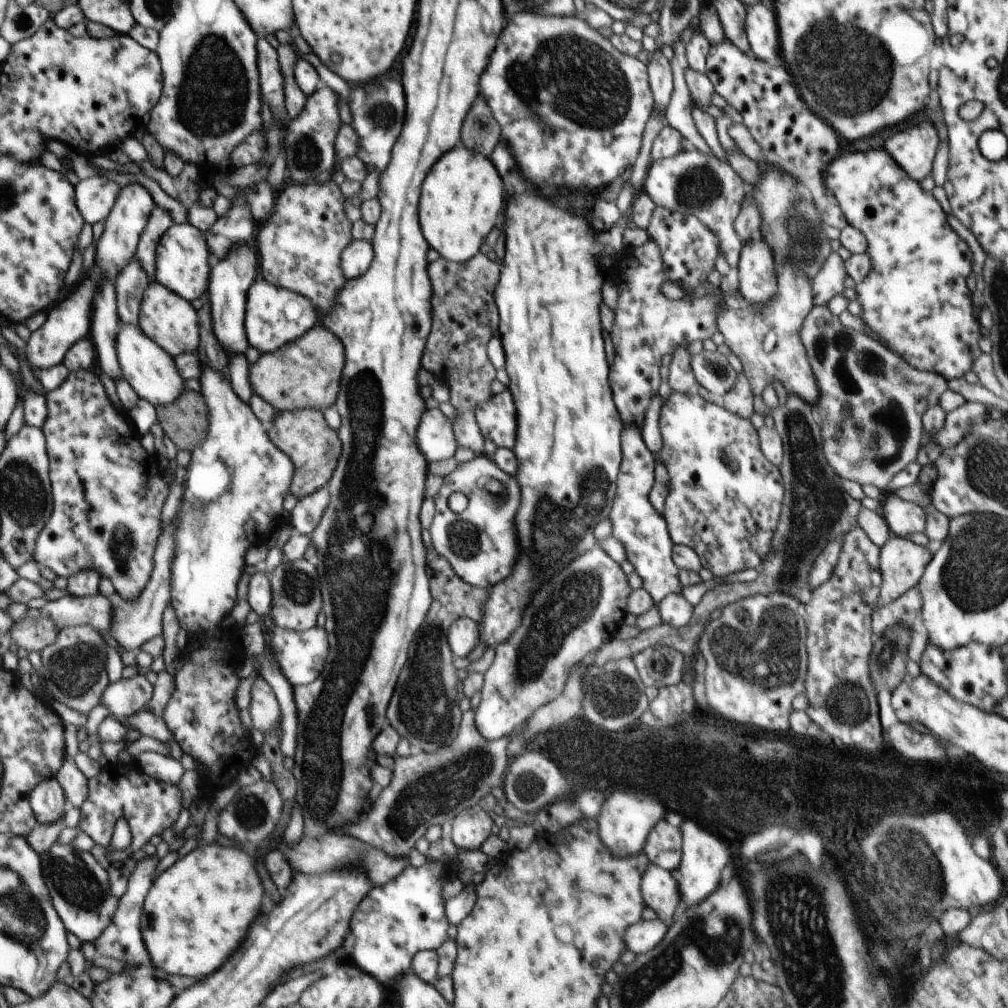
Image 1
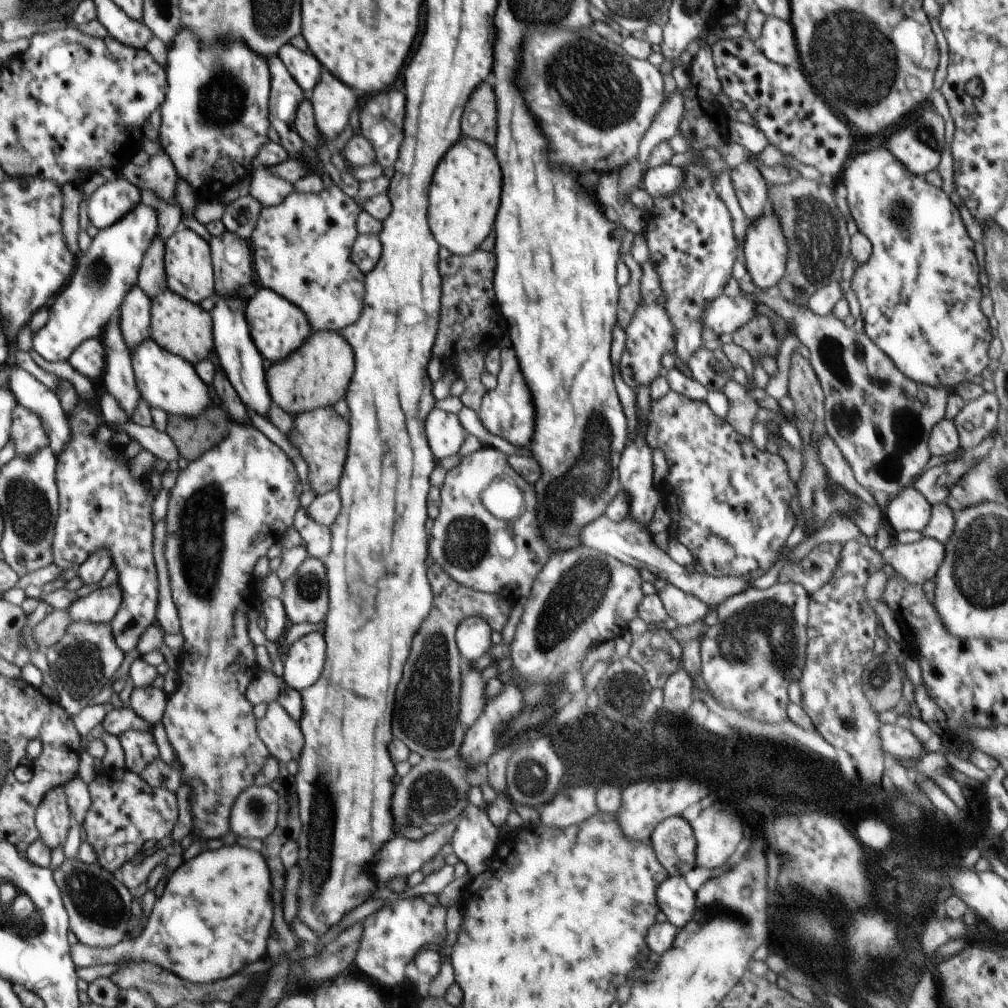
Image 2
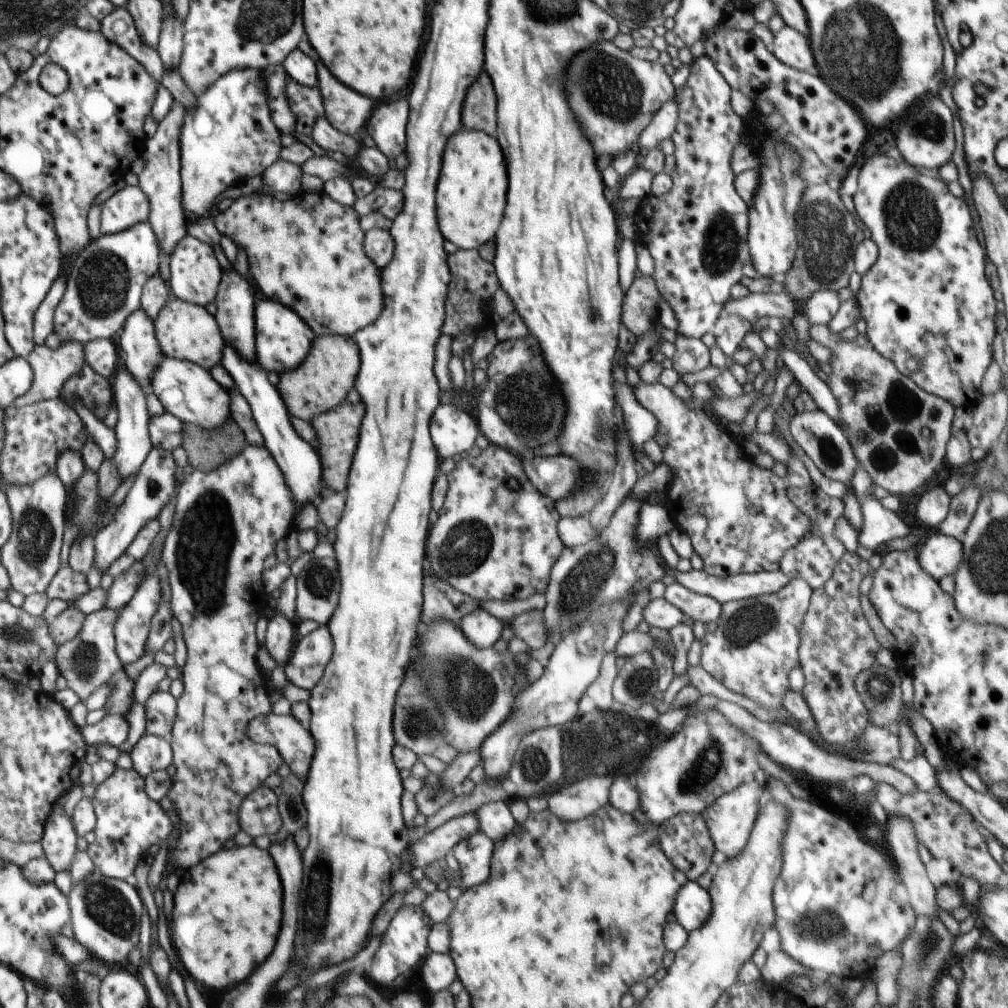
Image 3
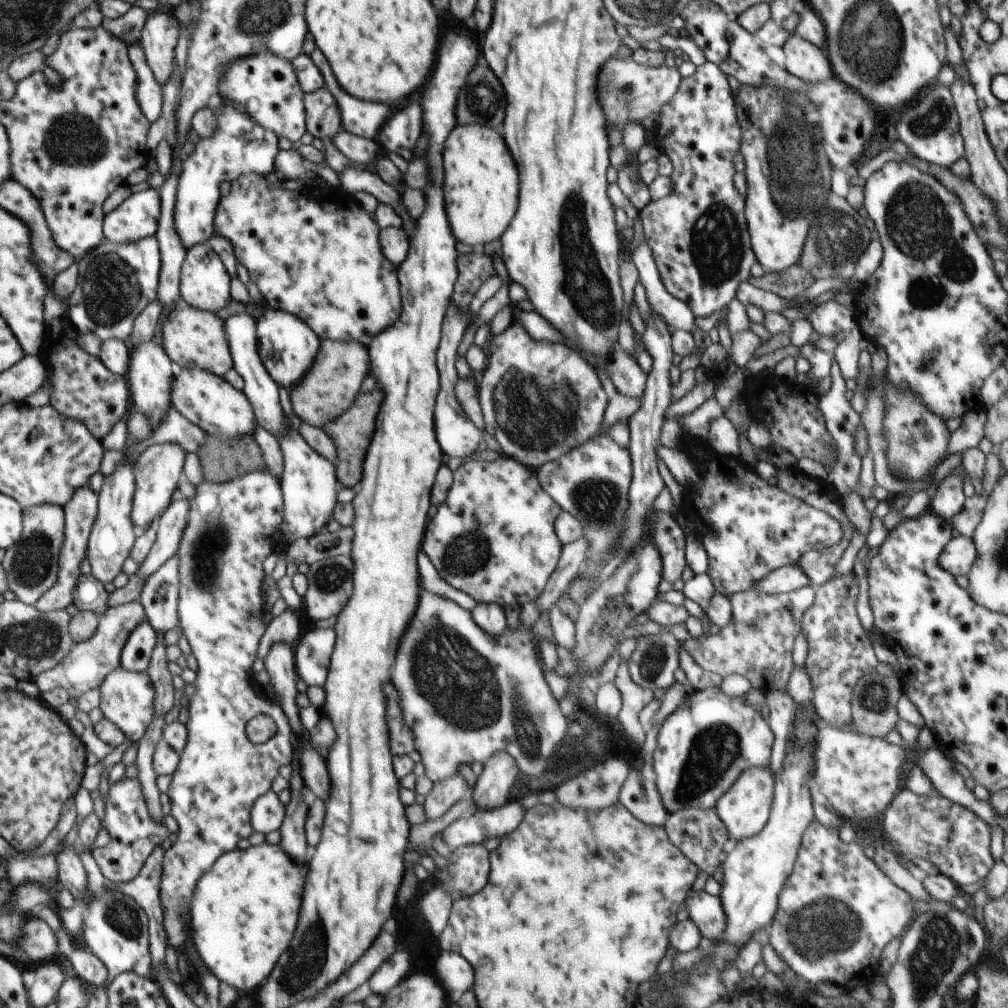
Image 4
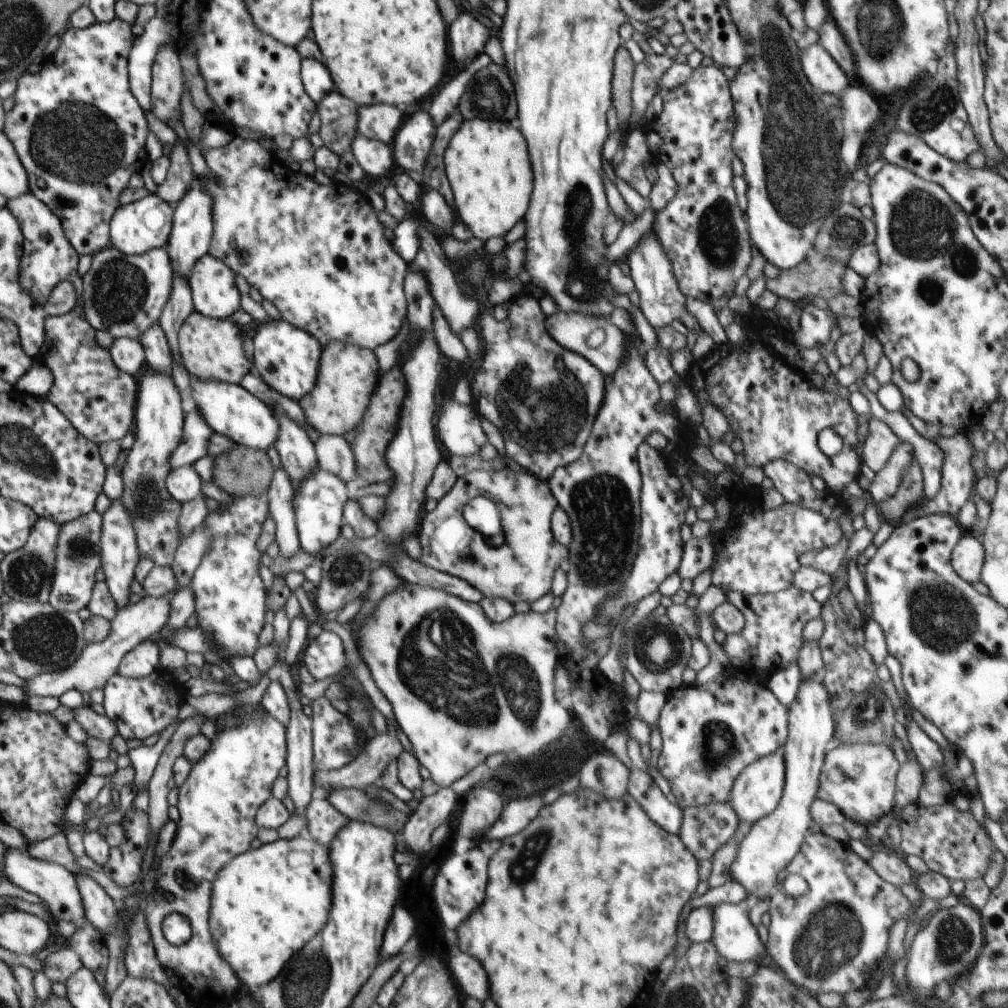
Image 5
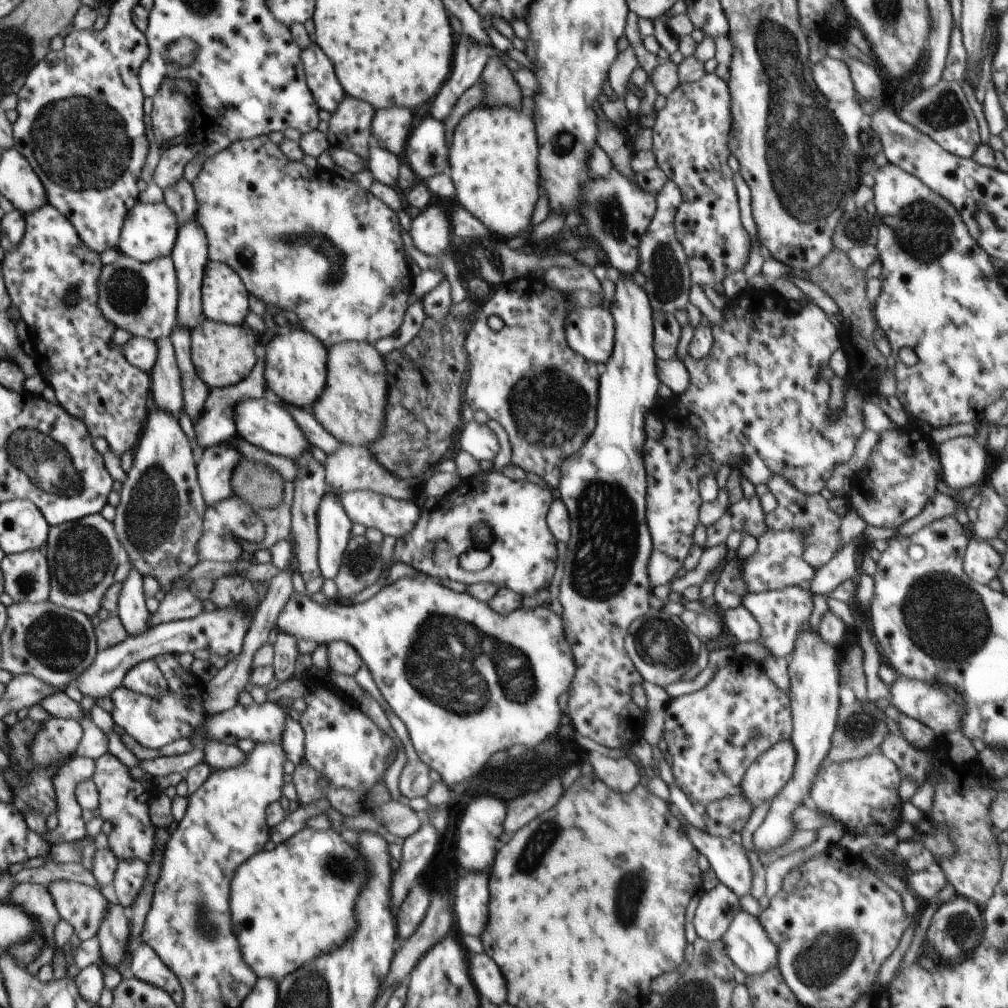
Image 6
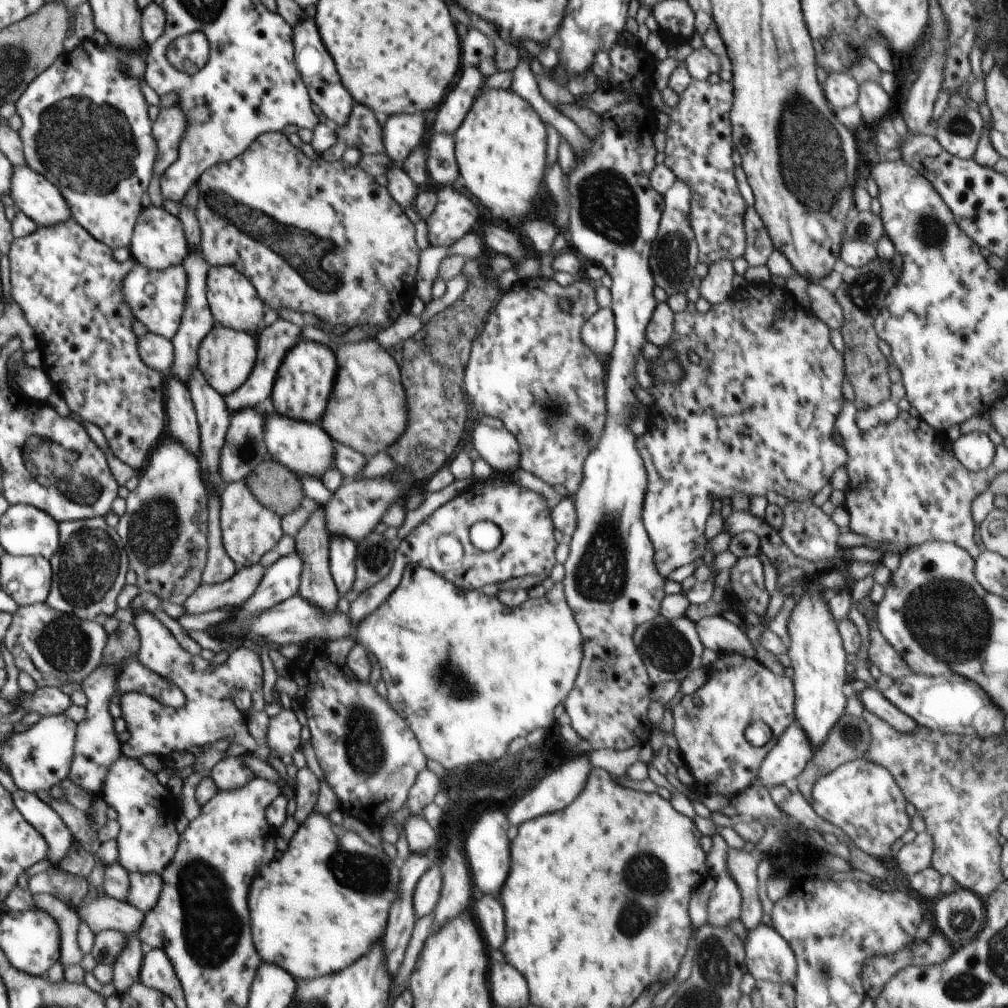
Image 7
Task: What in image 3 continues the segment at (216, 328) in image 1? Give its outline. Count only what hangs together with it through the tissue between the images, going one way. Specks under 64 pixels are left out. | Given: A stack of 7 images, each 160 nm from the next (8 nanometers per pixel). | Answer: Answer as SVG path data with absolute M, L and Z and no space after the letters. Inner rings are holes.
M226 342L222 351L221 365L230 373L233 381L237 384L236 390L240 391L241 395L248 401L254 420L262 433L265 447L277 462L290 494L293 495L293 505L296 512L310 503L316 504L321 499L320 489L324 487L319 452L294 430L286 405L278 389L268 381L267 372L259 366L258 362L247 363Z

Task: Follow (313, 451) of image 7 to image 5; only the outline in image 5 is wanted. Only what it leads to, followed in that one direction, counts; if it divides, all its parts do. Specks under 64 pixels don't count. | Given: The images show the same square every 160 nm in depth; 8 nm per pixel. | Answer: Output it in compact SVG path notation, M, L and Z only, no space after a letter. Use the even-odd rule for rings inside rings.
M200 379L190 388L198 414L202 414L206 426L210 426L214 433L222 434L235 444L243 445L248 449L268 451L269 448L274 447L280 432L278 420L274 418L271 408L255 398L248 390L239 384L209 379Z

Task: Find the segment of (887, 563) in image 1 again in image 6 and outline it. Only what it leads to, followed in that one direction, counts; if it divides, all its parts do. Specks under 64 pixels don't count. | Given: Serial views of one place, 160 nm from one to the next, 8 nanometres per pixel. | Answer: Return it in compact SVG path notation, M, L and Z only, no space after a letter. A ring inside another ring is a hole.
M972 536L968 540L962 568L966 576L976 583L988 585L996 578L1002 566L1002 555L984 540Z

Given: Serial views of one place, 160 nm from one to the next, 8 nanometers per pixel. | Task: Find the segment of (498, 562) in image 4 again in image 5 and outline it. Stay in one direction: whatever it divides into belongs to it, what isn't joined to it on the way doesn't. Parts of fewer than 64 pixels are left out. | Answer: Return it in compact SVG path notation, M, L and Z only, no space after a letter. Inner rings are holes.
M506 467L501 470L483 469L470 472L466 476L458 476L454 488L438 502L438 506L432 512L426 511L422 514L416 534L422 550L419 562L468 582L482 594L483 598L504 598L513 605L520 601L530 604L551 591L555 571L565 565L569 556L568 548L555 540L551 530L552 514L556 508L558 508L556 498L552 495L547 482L528 472L513 472ZM477 497L491 501L498 500L496 506L500 506L500 512L502 510L506 512L506 522L504 522L506 544L498 548L488 546L484 536L472 530L464 520L463 509Z

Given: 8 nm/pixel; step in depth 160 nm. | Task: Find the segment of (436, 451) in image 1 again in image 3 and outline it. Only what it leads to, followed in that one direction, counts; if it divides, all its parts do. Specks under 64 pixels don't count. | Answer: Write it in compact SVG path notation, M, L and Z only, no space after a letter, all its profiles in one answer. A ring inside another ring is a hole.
M441 402L438 410L434 412L434 418L432 418L432 424L430 424L432 442L438 450L438 454L444 459L457 459L467 455L470 448L474 446L479 431L477 419L465 410L458 408L457 403Z

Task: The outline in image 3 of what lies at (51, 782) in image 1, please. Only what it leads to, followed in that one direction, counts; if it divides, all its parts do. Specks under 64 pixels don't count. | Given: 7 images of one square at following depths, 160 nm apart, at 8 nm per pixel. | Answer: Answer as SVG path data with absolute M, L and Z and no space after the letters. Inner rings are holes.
M58 805L48 818L45 834L40 840L45 852L44 857L56 872L70 870L75 854L78 852L77 838L71 819Z

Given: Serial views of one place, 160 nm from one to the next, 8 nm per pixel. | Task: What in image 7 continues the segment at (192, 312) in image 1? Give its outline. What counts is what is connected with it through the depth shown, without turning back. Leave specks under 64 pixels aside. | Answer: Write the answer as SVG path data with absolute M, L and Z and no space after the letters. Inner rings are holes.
M215 323L206 338L202 339L198 358L197 368L206 382L225 397L238 390L250 376L257 361L257 342L246 331L237 331Z

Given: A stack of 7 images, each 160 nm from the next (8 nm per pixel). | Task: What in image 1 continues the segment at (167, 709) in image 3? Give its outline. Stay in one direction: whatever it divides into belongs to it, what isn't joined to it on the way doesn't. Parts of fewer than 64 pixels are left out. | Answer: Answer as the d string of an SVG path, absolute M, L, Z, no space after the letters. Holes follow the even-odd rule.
M135 675L129 679L120 679L109 683L101 696L101 704L110 710L110 714L127 727L127 718L144 711L154 693L154 686L144 675Z

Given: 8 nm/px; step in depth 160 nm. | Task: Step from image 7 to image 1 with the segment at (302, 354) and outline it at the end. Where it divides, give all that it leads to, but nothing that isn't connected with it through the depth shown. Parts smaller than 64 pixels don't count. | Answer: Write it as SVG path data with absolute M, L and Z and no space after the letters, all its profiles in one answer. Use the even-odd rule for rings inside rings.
M260 275L255 278L254 284L247 292L244 322L246 336L250 346L258 348L261 354L274 352L280 346L294 342L296 338L300 338L307 330L318 324L318 317L319 314L311 300L294 291L274 286Z

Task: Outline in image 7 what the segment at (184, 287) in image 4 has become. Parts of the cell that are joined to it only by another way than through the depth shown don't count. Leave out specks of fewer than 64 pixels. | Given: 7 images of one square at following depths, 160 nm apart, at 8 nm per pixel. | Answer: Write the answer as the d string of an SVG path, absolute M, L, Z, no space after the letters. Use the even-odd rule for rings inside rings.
M211 266L207 272L207 301L215 322L237 331L258 332L267 309L250 281L233 266Z

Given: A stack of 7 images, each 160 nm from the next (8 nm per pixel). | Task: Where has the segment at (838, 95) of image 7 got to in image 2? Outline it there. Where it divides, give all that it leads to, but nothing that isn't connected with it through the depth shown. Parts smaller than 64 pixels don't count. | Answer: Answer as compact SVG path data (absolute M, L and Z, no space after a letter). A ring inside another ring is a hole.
M768 17L761 32L761 51L775 63L800 67L793 26L785 20Z

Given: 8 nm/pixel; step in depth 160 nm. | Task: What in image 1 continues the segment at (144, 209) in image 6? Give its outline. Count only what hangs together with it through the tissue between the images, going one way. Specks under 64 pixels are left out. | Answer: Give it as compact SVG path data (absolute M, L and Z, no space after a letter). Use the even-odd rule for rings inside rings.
M106 177L80 180L76 186L77 206L91 225L106 220L121 194L121 187Z

